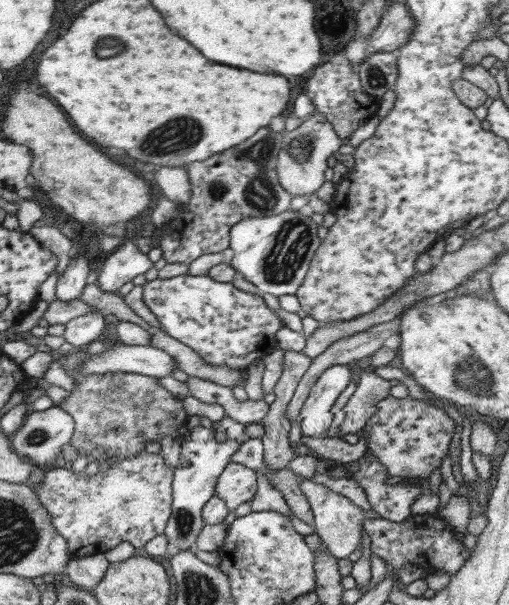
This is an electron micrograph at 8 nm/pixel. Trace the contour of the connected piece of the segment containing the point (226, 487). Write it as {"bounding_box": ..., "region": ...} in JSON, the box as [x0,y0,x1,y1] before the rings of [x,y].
{"bounding_box":[214,464,255,511],"region":[[[228,464],[214,485],[214,494],[225,502],[229,511],[242,502],[249,502],[255,492],[255,472],[242,464]]]}

